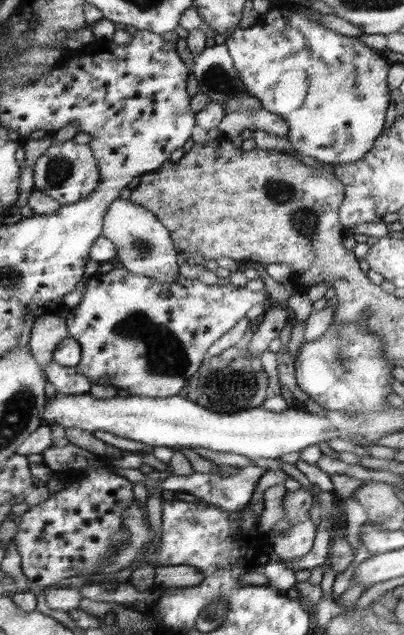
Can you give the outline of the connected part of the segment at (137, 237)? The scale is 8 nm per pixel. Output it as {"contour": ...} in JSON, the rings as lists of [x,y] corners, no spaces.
{"contour":[[[120,197],[108,207],[103,220],[103,235],[118,247],[121,267],[127,268],[132,274],[144,275],[159,279],[170,284],[178,277],[176,250],[172,244],[171,231],[160,222],[157,215],[152,214],[144,206],[134,203],[131,199]]]}

